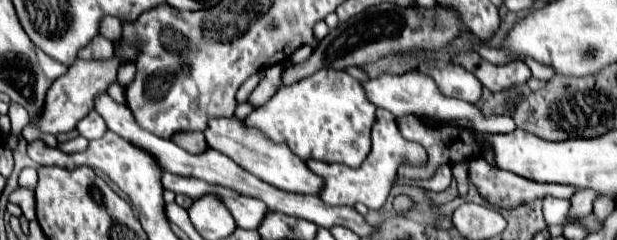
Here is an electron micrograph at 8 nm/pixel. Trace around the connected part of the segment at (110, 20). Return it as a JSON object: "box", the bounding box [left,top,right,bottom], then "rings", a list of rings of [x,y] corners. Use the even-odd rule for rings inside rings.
{"box":[99,16,121,40],"rings":[[[105,16],[101,20],[101,28],[99,28],[99,34],[105,36],[107,40],[119,40],[121,38],[121,22],[115,18],[115,16]]]}

